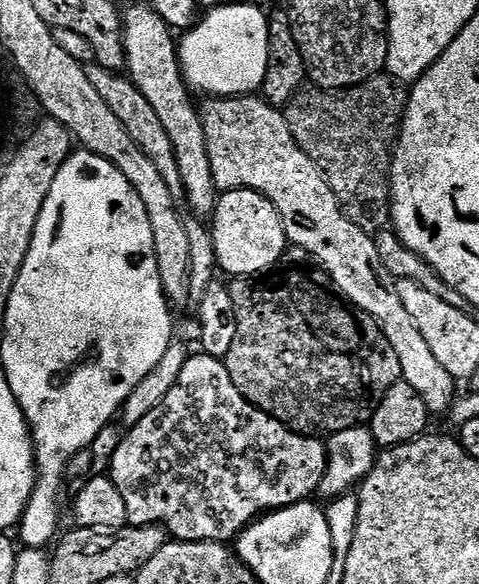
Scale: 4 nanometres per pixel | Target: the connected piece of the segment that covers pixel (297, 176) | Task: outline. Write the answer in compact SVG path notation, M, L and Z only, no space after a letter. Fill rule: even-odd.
M239 96L237 98L215 97L204 106L202 127L204 136L208 140L208 160L212 160L212 176L216 180L219 192L228 190L255 190L274 205L286 229L287 239L297 249L307 250L311 259L321 266L329 278L334 281L338 291L349 300L353 306L368 312L380 324L384 336L388 336L388 344L396 348L396 356L400 356L402 381L412 384L420 395L420 400L428 407L431 415L445 415L456 401L454 386L456 380L437 362L432 348L428 348L428 340L420 336L420 328L408 316L404 303L400 300L398 282L391 278L384 260L380 260L380 252L376 252L376 244L371 235L363 232L342 211L337 196L326 183L326 177L319 170L318 165L296 144L292 132L286 123L286 115L277 106L271 106L261 96Z

